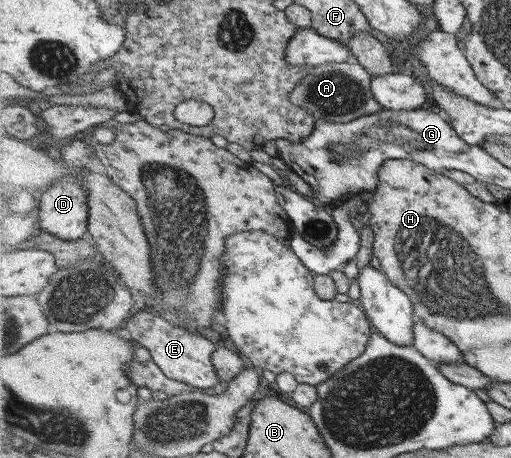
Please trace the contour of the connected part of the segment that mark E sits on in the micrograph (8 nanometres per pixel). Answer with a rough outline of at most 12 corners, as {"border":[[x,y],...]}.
{"border":[[155,310],[126,335],[169,378],[202,391],[220,383],[209,339]]}

